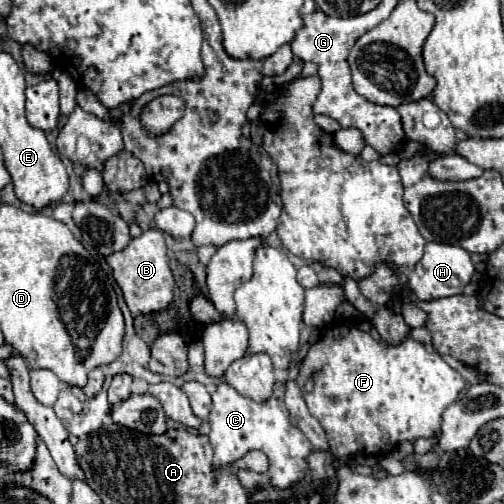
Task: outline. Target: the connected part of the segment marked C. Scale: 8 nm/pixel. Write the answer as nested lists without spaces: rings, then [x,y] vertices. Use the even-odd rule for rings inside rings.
[[[220,383],[212,393],[212,409],[210,409],[210,443],[214,447],[214,465],[220,467],[224,463],[234,463],[234,459],[244,457],[252,449],[260,449],[268,457],[268,471],[254,473],[248,469],[240,469],[238,477],[248,493],[252,493],[258,485],[274,485],[274,487],[290,487],[294,481],[302,479],[306,471],[306,457],[312,453],[312,443],[304,437],[304,433],[290,423],[288,411],[284,407],[284,383],[274,385],[274,393],[268,401],[256,403],[248,397],[242,397],[236,389],[226,383]]]

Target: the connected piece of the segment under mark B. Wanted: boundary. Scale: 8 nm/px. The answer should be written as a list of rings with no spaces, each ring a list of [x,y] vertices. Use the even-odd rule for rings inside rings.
[[[148,229],[140,237],[132,239],[130,245],[114,255],[108,257],[108,263],[112,267],[114,279],[120,285],[124,293],[124,301],[132,315],[146,315],[156,313],[168,307],[174,293],[174,277],[168,267],[168,255],[166,255],[166,243],[164,235],[158,229]]]

